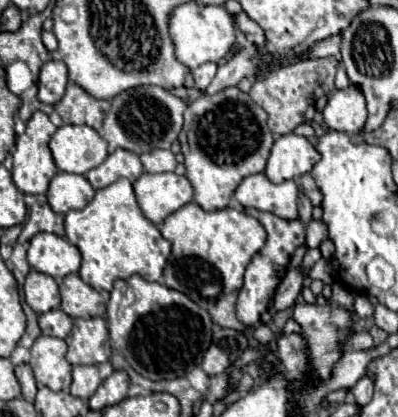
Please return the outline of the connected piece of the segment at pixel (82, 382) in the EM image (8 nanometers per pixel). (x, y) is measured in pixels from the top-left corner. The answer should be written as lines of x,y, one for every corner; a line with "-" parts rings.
109,362
103,364
93,364
93,366
73,366
73,382
71,382
71,394
81,398
81,400
89,400
97,386
109,376
113,374
113,366

